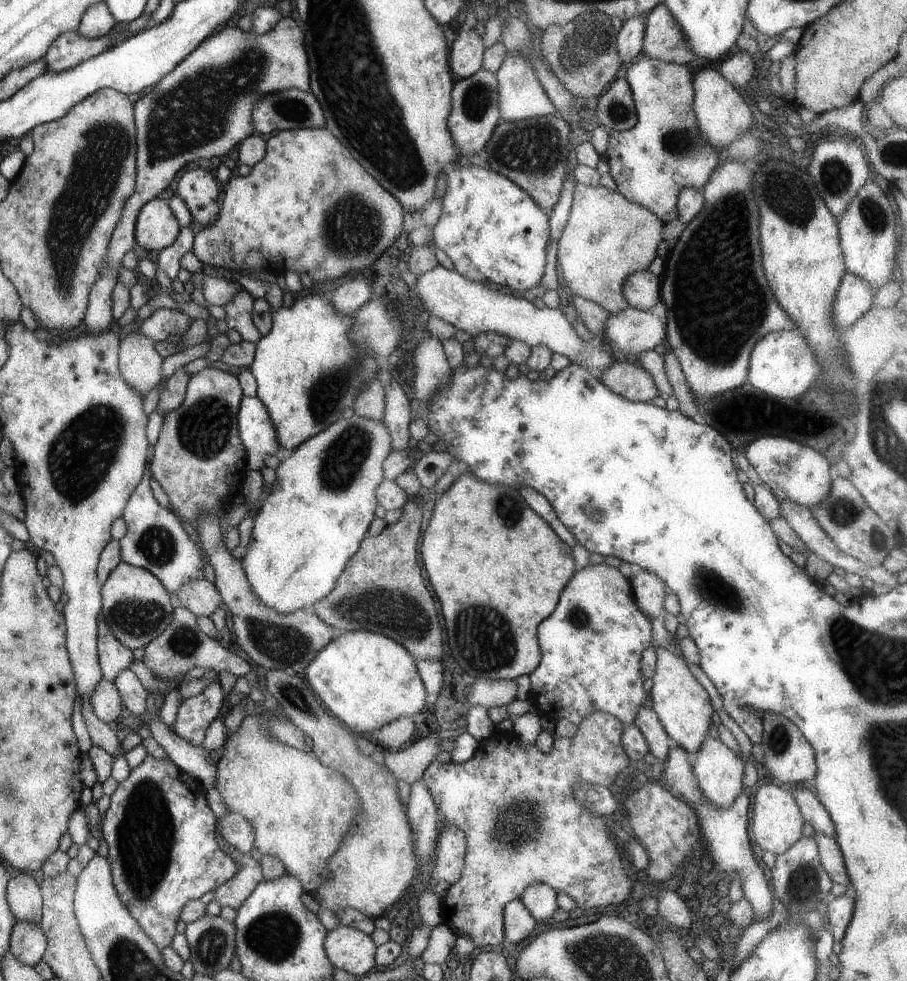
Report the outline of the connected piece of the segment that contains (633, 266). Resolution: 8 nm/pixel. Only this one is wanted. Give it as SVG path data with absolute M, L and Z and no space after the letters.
M576 182L570 216L559 238L557 250L557 262L567 286L576 297L593 300L608 312L617 313L630 307L623 293L624 281L632 273L648 269L650 262L656 258L664 225L663 220L653 212L630 202L616 189L609 189L603 184L593 187Z

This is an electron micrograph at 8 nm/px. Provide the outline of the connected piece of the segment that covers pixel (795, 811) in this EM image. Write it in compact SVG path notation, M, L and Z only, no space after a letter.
M764 784L758 788L754 796L752 832L754 832L754 840L762 849L771 851L775 855L782 854L802 838L804 822L805 818L802 816L797 800L792 796L790 788L776 786L776 784Z

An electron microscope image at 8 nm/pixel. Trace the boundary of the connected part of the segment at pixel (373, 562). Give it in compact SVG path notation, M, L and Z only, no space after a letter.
M409 497L397 522L387 524L376 536L362 539L360 548L346 561L334 588L313 602L311 609L326 624L342 632L377 632L402 644L415 658L440 659L444 648L442 626L436 602L418 564L422 509L416 497Z

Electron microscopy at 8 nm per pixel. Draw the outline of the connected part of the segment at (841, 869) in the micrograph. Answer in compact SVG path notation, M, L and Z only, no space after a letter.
M816 833L813 837L818 845L822 866L833 882L850 886L850 880L846 880L846 866L844 866L843 854L838 841L833 836L824 833Z

